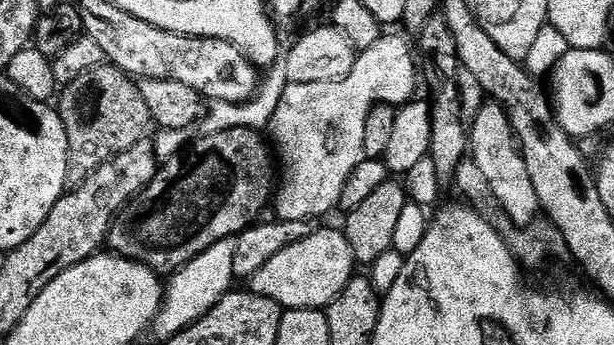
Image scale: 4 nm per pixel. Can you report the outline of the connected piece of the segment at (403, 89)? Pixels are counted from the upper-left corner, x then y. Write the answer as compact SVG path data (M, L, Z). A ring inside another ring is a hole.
M384 35L379 38L377 43L373 43L373 47L362 50L355 58L355 66L353 71L349 71L349 75L340 81L333 83L297 83L290 84L284 94L281 96L280 106L277 107L276 114L271 119L269 126L269 133L275 136L274 148L280 149L277 157L283 160L283 173L281 169L281 180L277 185L277 192L273 197L273 209L280 221L310 221L314 222L315 217L323 217L332 208L333 210L338 206L341 199L341 191L345 187L345 183L349 179L349 175L353 175L353 167L357 167L357 163L364 160L363 144L365 143L365 119L369 119L369 115L377 107L398 107L407 104L412 100L413 93L411 93L411 85L407 82L407 61L403 58L403 45L395 37Z

